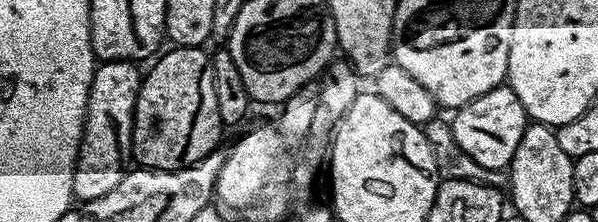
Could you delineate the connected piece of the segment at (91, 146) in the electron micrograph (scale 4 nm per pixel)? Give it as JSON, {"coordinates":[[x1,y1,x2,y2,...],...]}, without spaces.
{"coordinates":[[110,59,99,66,92,75,92,83,90,79,86,87,88,109,84,113,84,133,72,173,72,194,80,201,106,197,118,185,125,170,124,158,129,158,132,149,132,110,142,82,142,71,133,60]]}

